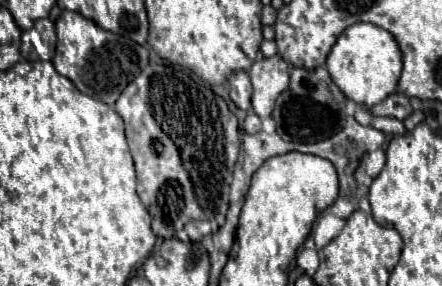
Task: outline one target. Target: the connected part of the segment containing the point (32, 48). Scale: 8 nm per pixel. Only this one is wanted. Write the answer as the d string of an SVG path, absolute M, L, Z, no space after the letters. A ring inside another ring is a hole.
M48 18L36 20L30 30L22 30L20 53L29 62L50 60L56 48L55 23Z

